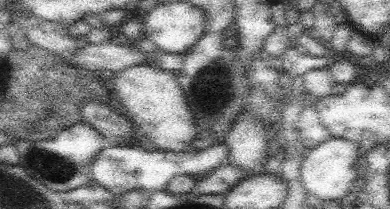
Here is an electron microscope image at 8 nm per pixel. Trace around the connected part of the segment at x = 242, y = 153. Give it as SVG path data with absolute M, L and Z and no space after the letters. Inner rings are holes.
M245 111L235 121L235 127L228 133L226 144L229 146L228 161L244 167L249 176L265 171L269 159L267 130L263 121L251 111Z

